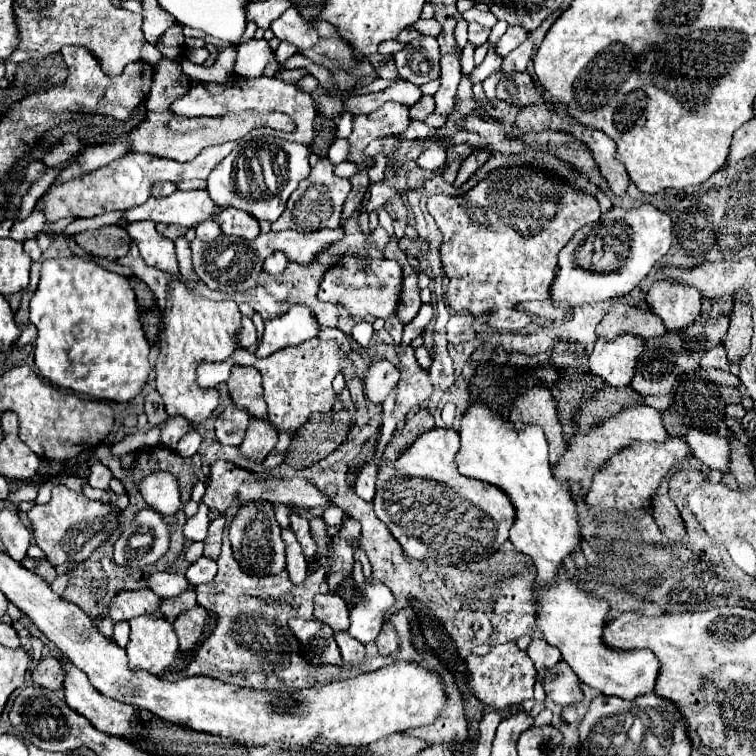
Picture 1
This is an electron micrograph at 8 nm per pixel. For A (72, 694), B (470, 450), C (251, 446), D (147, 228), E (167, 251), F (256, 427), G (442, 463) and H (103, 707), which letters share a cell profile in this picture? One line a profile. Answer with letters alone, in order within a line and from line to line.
A H
B
C F
D E
G

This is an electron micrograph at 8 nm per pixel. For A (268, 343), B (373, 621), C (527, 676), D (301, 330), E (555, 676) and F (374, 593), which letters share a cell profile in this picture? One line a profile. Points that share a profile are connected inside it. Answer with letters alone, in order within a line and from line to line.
A D
B F
C
E

